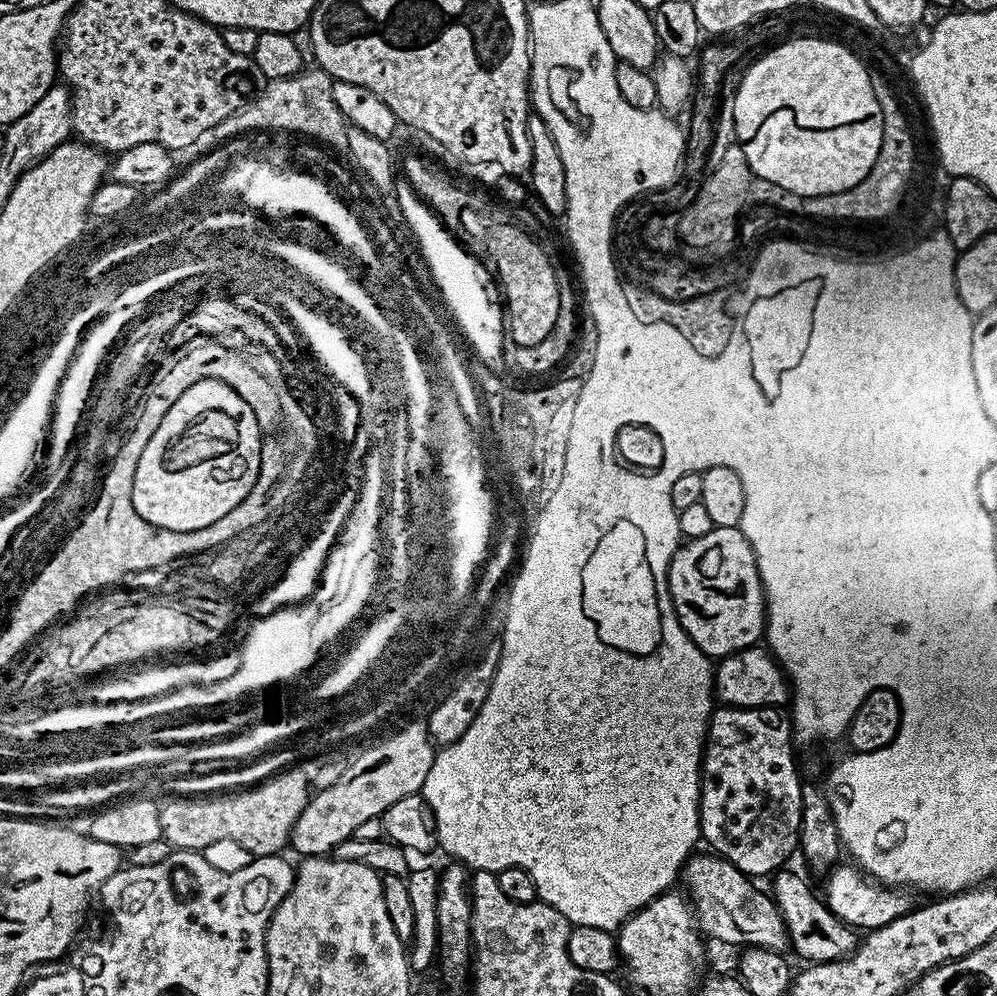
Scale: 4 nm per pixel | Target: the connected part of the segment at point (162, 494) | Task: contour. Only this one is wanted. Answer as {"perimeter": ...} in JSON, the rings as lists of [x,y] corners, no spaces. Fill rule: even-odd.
{"perimeter":[[[203,380],[190,386],[166,410],[166,418],[154,430],[142,458],[138,458],[138,470],[132,483],[132,501],[134,510],[159,528],[166,530],[202,530],[210,522],[218,522],[222,514],[234,510],[242,502],[247,492],[255,484],[259,472],[259,456],[262,431],[256,421],[254,410],[230,386],[217,380]]]}

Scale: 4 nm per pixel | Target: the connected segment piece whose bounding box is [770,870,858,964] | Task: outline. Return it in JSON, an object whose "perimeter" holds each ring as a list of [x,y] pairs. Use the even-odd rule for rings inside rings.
{"perimeter":[[[781,870],[775,873],[771,881],[771,895],[776,901],[784,924],[788,927],[788,942],[791,951],[797,952],[804,962],[821,964],[827,960],[845,960],[856,950],[858,943],[857,929],[847,925],[836,917],[823,899],[812,893],[812,888],[796,872]]]}

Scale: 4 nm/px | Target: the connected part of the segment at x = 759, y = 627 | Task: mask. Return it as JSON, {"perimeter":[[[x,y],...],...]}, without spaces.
{"perimeter":[[[713,527],[710,534],[702,534],[702,538],[681,543],[668,563],[668,593],[682,630],[694,646],[709,658],[734,655],[736,651],[744,651],[761,643],[766,623],[764,588],[761,586],[753,551],[739,527]]]}

